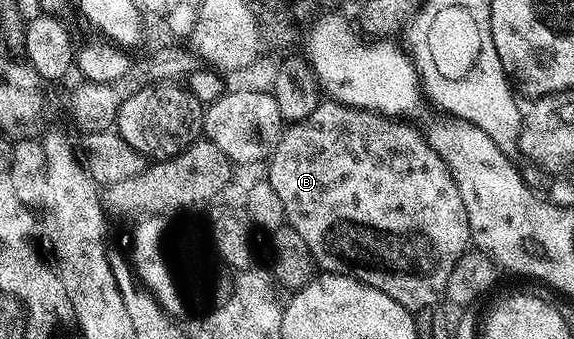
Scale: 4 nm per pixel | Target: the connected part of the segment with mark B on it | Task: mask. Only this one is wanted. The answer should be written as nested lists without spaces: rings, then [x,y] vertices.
[[[324,101],[317,105],[317,109],[313,109],[313,113],[309,113],[309,117],[290,124],[284,130],[283,136],[279,139],[279,144],[271,152],[266,167],[265,179],[271,183],[273,189],[277,191],[277,195],[281,197],[286,222],[297,233],[301,233],[301,241],[305,241],[305,245],[309,245],[309,253],[315,260],[316,268],[320,272],[333,275],[350,275],[351,278],[361,281],[373,289],[381,289],[381,293],[393,297],[393,301],[397,301],[412,313],[426,307],[436,306],[446,296],[449,273],[453,273],[453,265],[457,265],[459,258],[472,246],[469,217],[465,213],[461,193],[453,181],[447,163],[433,149],[433,145],[427,143],[426,134],[420,128],[418,131],[411,124],[411,121],[381,115],[378,111],[369,111],[362,107],[350,107],[344,103]]]

